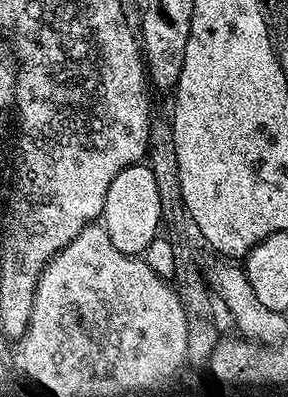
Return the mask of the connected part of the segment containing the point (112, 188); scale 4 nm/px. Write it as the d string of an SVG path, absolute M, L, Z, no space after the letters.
M146 163L124 167L124 171L120 171L120 175L116 175L108 187L100 218L100 224L112 241L112 247L129 257L145 254L146 248L159 236L158 224L161 221L162 193L158 190L153 171Z

